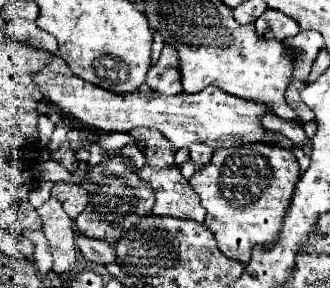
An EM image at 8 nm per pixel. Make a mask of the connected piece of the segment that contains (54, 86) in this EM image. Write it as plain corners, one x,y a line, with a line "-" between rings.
50,54
50,62
44,64
38,74
34,74
34,82
42,90
44,98
50,100
58,110
72,114
80,122
100,130
130,132
134,128
152,128
162,132
176,148
190,146
192,142
206,142
214,150
248,142
272,142
260,124
260,116
270,110
268,106
230,96
214,86
208,86
196,94
182,92
176,96
158,96
154,92
148,94
136,90
122,96
80,80
70,72
68,64
54,54

